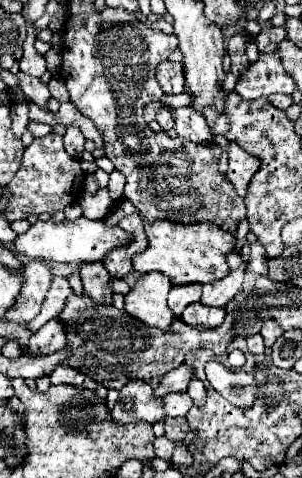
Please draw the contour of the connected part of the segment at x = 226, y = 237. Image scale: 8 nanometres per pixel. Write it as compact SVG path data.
M157 221L153 225L145 223L145 233L149 239L147 251L141 255L135 255L133 269L139 273L159 271L171 279L171 285L189 285L189 283L211 283L217 279L223 279L229 275L229 263L227 253L237 249L237 237L233 233L227 233L213 223L171 223L171 221Z

